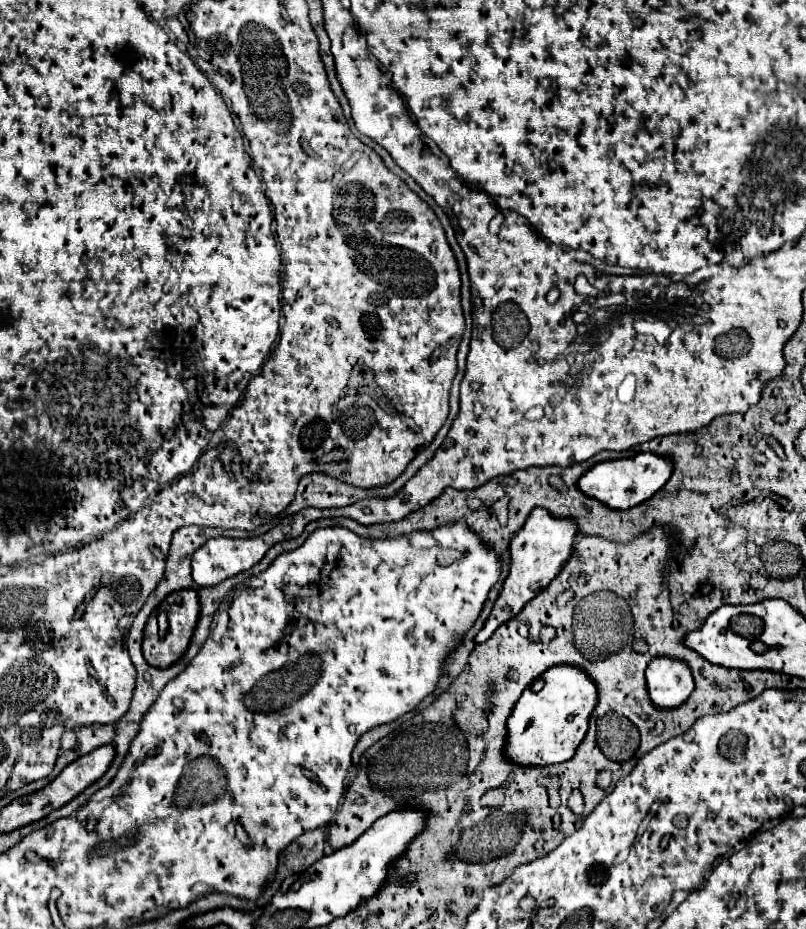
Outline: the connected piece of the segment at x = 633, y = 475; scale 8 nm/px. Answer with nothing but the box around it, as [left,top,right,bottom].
[578,452,672,510]

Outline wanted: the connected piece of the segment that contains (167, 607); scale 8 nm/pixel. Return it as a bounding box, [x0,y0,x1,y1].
[142,590,200,668]

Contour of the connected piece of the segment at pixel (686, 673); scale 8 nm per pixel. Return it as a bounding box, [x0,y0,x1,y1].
[646,658,694,710]

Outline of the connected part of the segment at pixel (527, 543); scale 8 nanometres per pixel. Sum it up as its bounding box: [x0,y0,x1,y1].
[476,508,578,644]

